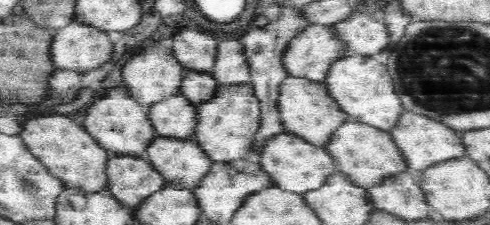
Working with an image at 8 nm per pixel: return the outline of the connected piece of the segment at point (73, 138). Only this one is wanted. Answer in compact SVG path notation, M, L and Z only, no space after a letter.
M55 114L55 116L31 120L19 135L49 173L61 179L68 189L78 187L87 193L100 193L102 190L109 189L107 166L113 155L111 150L101 146L86 128L69 120L67 116Z

